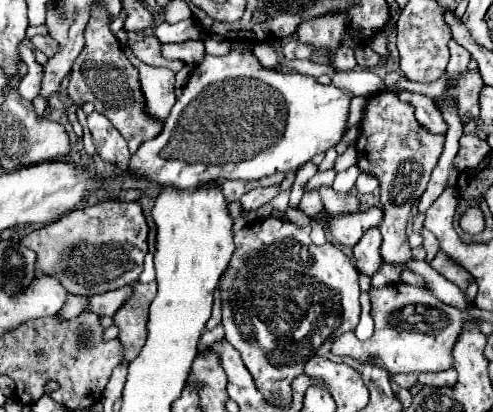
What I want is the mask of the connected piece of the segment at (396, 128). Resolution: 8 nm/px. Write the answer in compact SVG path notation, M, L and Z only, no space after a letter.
M379 92L369 98L365 116L361 122L361 136L357 140L357 158L359 168L367 174L377 176L381 190L381 256L385 262L407 262L411 260L411 246L407 244L407 218L411 208L417 204L421 194L427 188L429 176L441 156L445 136L433 136L417 124L413 116L413 106L401 102L397 94Z

